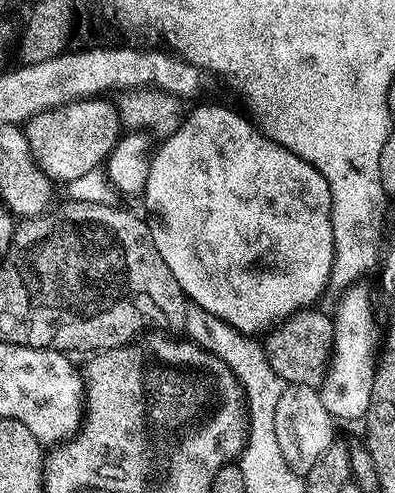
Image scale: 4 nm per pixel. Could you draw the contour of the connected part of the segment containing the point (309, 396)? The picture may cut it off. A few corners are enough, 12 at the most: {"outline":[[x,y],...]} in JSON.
{"outline":[[284,385],[273,428],[301,476],[337,440],[314,386]]}

